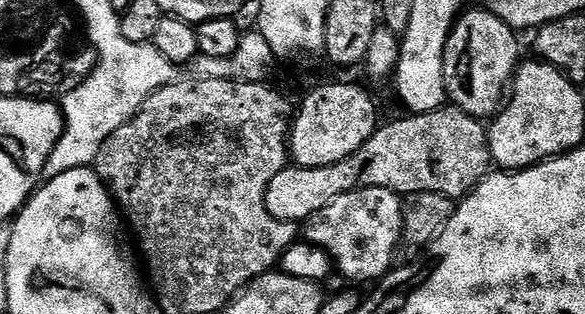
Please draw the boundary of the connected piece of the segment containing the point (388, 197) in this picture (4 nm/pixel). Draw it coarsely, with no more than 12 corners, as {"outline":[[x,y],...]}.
{"outline":[[361,188],[304,222],[343,277],[381,281],[403,197]]}

